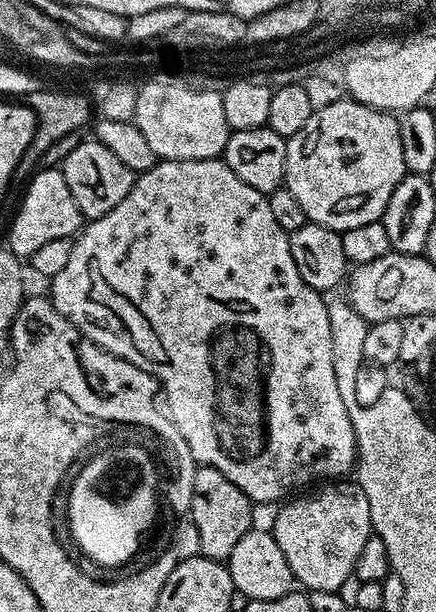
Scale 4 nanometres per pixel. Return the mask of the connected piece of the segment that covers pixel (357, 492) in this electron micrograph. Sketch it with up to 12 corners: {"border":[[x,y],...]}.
{"border":[[351,482],[280,507],[273,533],[312,593],[352,579],[372,535]]}

